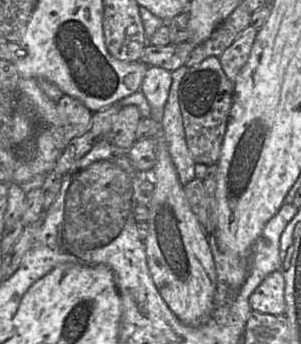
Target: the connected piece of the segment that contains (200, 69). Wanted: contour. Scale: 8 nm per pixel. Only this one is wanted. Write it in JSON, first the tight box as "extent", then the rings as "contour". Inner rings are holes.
{"extent":[179,56,233,164],"contour":[[[211,56],[187,69],[179,86],[179,106],[188,150],[195,163],[217,164],[233,103],[233,83],[225,75],[218,57]]]}

